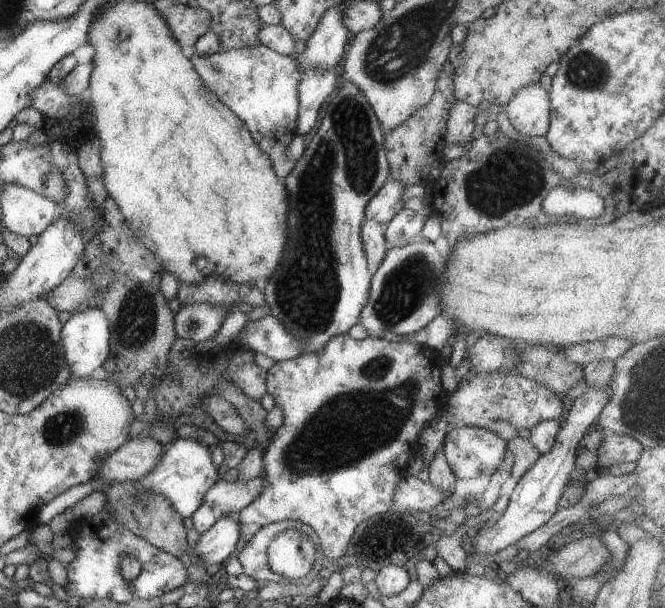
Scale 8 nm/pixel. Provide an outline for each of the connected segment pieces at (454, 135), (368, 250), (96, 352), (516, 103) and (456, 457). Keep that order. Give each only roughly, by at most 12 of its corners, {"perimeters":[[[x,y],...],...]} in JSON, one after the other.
{"perimeters":[[[454,100],[445,145],[472,140],[477,106]],[[365,218],[361,240],[374,274],[388,252],[386,225]],[[100,308],[74,314],[61,331],[66,364],[86,378],[110,356]],[[520,88],[503,107],[519,134],[545,137],[549,92]],[[467,425],[447,432],[444,457],[456,478],[490,478],[508,441]]]}

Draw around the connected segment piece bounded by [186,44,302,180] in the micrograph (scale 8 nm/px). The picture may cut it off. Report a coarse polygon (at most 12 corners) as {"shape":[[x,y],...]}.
{"shape":[[262,44],[186,54],[278,178],[296,160],[297,55]]}

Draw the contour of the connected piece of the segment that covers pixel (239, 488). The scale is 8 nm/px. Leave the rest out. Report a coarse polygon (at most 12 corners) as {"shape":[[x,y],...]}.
{"shape":[[266,472],[248,482],[220,480],[203,504],[238,517],[261,493]]}

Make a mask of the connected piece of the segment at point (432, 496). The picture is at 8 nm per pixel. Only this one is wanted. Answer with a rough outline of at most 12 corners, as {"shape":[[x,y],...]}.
{"shape":[[406,474],[392,510],[431,512],[452,495]]}

